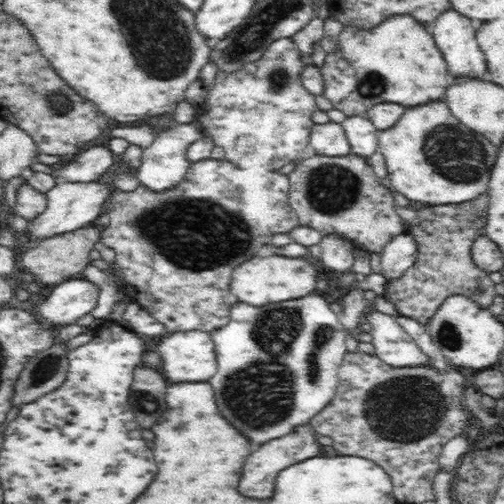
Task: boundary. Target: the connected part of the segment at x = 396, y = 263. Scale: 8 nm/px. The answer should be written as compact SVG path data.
M402 232L397 237L391 238L382 249L379 273L384 278L399 278L415 263L417 248L412 237Z

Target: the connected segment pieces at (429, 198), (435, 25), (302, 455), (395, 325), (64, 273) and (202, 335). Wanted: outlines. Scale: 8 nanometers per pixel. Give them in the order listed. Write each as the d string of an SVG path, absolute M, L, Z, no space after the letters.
M444 98L406 108L390 128L378 131L377 151L384 157L392 186L413 204L426 205L460 205L474 200L488 190L490 168L497 156L496 146L486 136L465 128Z
M454 9L443 13L437 21L428 22L428 31L434 35L435 44L438 45L439 52L443 54L446 61L447 72L454 78L485 78L488 76L486 57L483 56L482 49L479 48L476 39L477 30L474 29L472 21Z
M308 424L304 428L296 428L286 437L266 442L266 446L258 446L258 450L254 450L250 454L250 458L246 458L246 466L242 470L242 480L240 480L240 492L246 496L254 496L254 498L273 497L277 476L281 470L292 466L294 463L319 456L321 444L318 437L319 434L315 428Z
M376 308L369 309L363 316L363 321L371 326L369 333L379 360L393 368L413 368L414 365L430 364L420 347L404 330L404 327L388 313Z
M91 224L78 230L46 238L36 247L28 248L22 254L22 266L28 268L44 284L60 284L65 280L80 276L81 270L92 262L88 256L93 247L99 243L99 234L98 228Z
M188 330L164 335L158 342L158 352L161 358L159 371L168 383L208 382L216 374L216 349L208 331Z

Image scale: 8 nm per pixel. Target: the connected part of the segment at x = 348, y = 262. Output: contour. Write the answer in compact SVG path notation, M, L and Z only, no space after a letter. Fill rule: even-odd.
M328 233L322 235L319 245L321 247L319 264L323 271L342 275L350 270L354 260L354 245L350 240L338 234Z

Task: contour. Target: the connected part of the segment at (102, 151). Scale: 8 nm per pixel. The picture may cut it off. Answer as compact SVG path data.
M100 142L87 145L59 172L70 182L98 180L114 164L114 153Z

